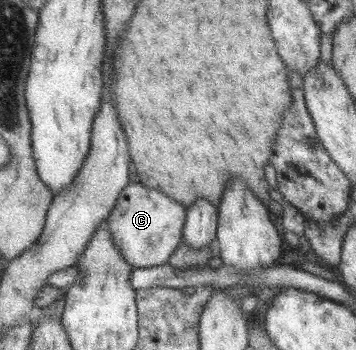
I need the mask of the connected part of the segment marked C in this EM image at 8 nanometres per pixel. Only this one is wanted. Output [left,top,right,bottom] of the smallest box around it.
[107,183,188,268]

